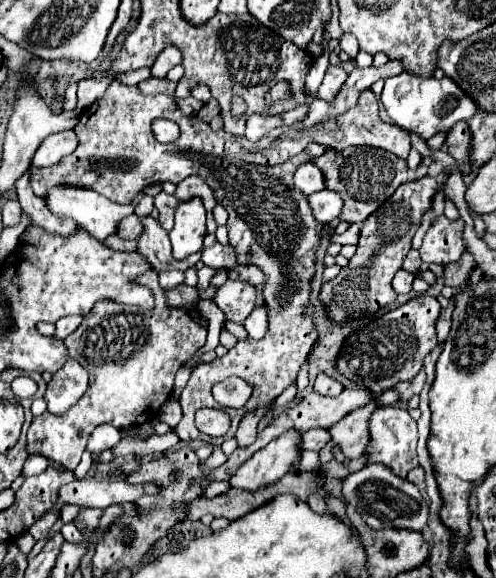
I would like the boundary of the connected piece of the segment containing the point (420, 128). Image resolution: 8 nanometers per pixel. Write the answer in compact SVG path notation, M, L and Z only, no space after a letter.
M403 71L401 75L389 77L385 81L381 103L391 123L419 135L421 139L431 139L435 133L447 133L457 121L469 121L471 115L477 111L473 99L469 99L469 95L465 95L451 79L421 79L419 75L413 75L409 71Z

